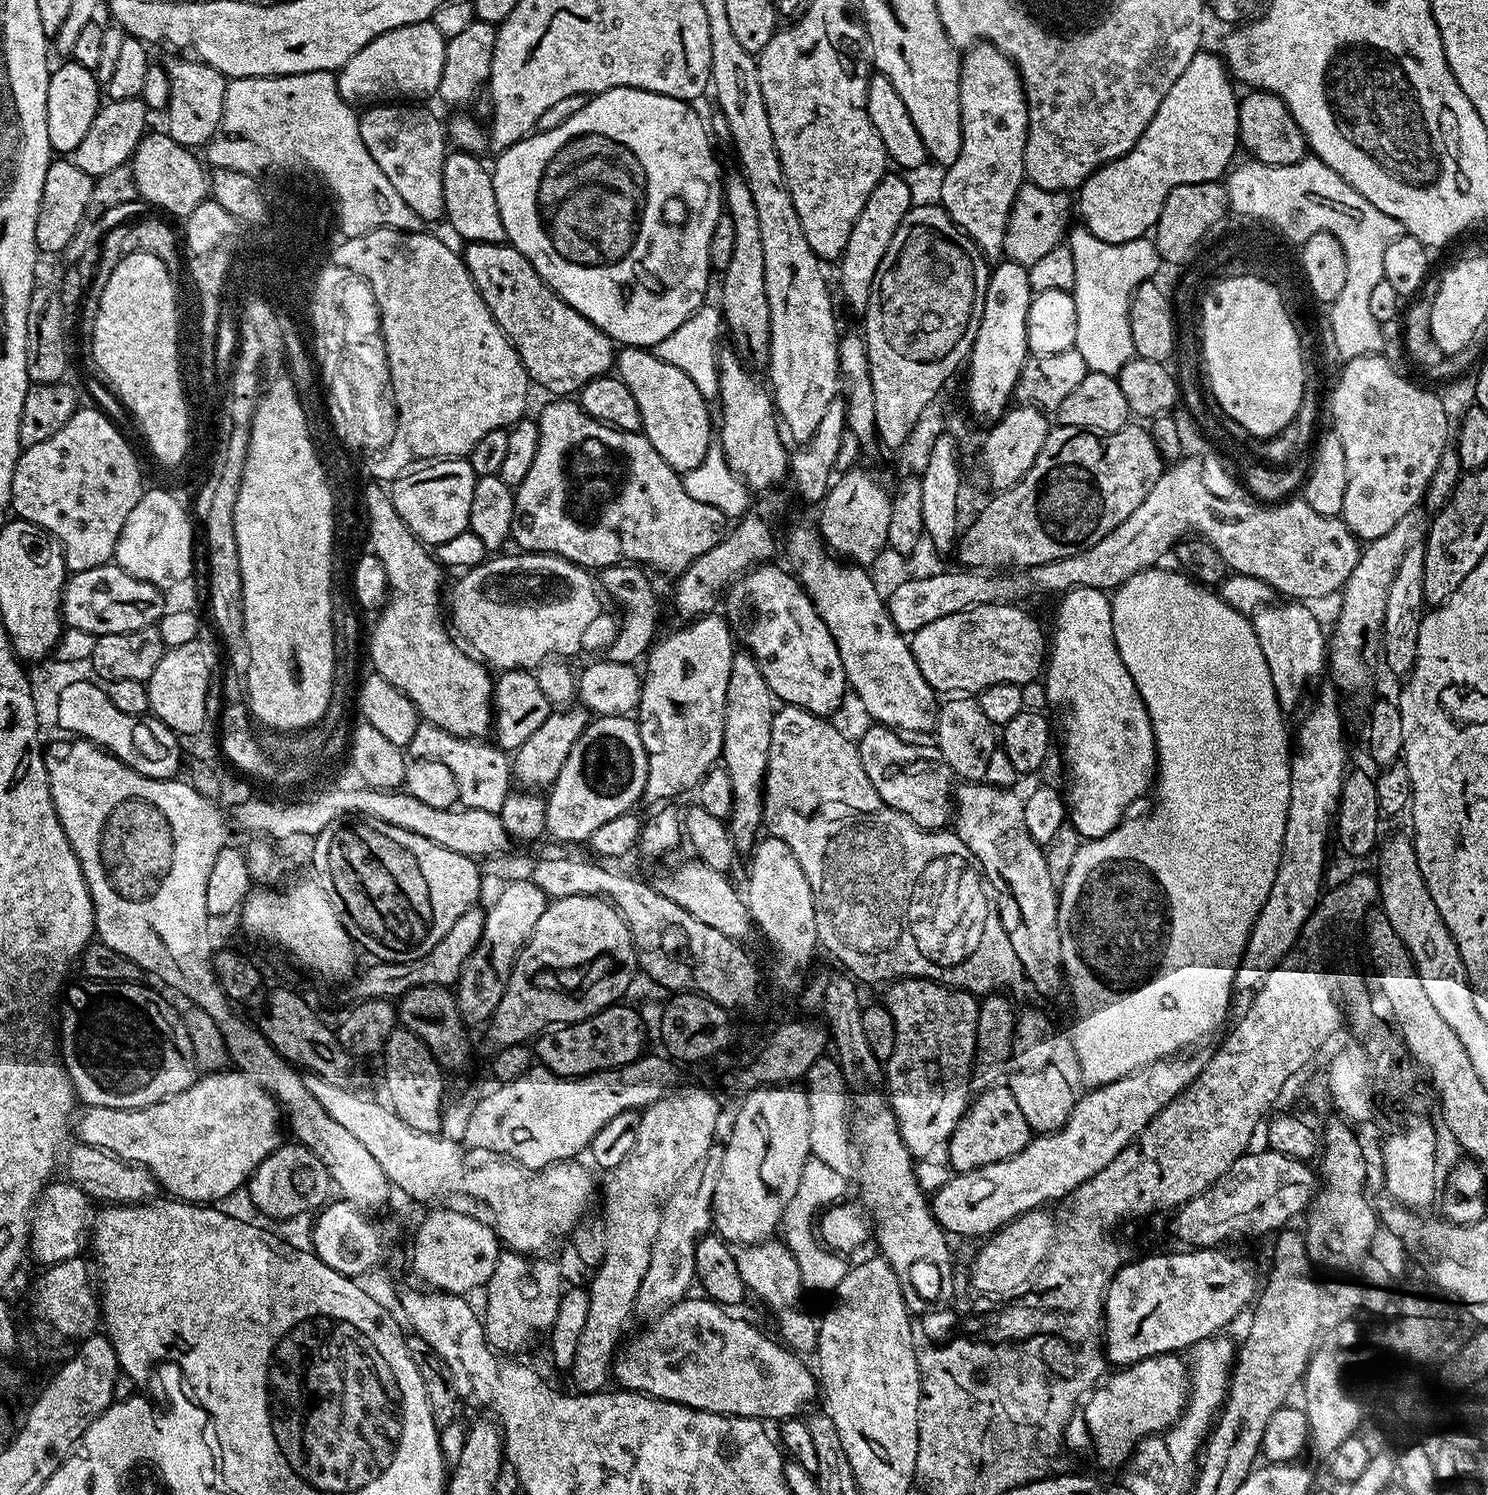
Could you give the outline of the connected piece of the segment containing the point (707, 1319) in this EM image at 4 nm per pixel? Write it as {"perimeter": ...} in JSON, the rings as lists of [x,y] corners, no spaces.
{"perimeter":[[[685,1298],[678,1301],[677,1304],[670,1306],[666,1311],[655,1317],[649,1323],[649,1328],[645,1332],[640,1332],[628,1345],[623,1345],[622,1351],[619,1353],[618,1359],[614,1364],[614,1376],[621,1380],[625,1389],[642,1392],[649,1396],[659,1396],[661,1400],[674,1400],[682,1404],[687,1404],[693,1408],[701,1408],[707,1412],[722,1412],[726,1416],[751,1416],[759,1418],[761,1421],[776,1420],[783,1421],[787,1418],[796,1418],[801,1415],[800,1411],[818,1396],[818,1380],[814,1375],[813,1369],[807,1368],[802,1361],[799,1360],[797,1353],[793,1349],[785,1346],[779,1339],[771,1340],[768,1336],[763,1336],[758,1329],[752,1324],[747,1324],[740,1316],[731,1316],[729,1309],[725,1305],[717,1303],[709,1298],[701,1298],[702,1300],[692,1300]]]}

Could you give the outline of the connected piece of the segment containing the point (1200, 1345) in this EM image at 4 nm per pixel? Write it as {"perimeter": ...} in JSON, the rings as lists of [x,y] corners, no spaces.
{"perimeter":[[[1224,1334],[1209,1336],[1207,1340],[1199,1340],[1190,1349],[1190,1395],[1184,1410],[1184,1415],[1167,1429],[1166,1439],[1170,1455],[1176,1467],[1184,1470],[1192,1459],[1197,1459],[1202,1445],[1210,1432],[1210,1425],[1223,1405],[1230,1383],[1230,1365],[1234,1360],[1234,1344],[1227,1340]]]}

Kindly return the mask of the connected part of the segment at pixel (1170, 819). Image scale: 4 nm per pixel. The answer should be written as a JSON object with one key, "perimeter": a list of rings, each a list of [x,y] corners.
{"perimeter":[[[1153,566],[1136,572],[1110,596],[1116,645],[1122,654],[1122,662],[1126,662],[1126,670],[1130,670],[1130,678],[1134,678],[1136,689],[1144,699],[1156,735],[1156,805],[1145,816],[1129,815],[1104,836],[1085,839],[1065,872],[1065,880],[1058,885],[1056,897],[1062,967],[1067,991],[1072,991],[1072,1004],[1076,1007],[1076,1021],[1068,1036],[1072,1039],[1080,1072],[1092,1086],[1109,1084],[1112,1080],[1127,1076],[1129,1072],[1135,1072],[1141,1064],[1150,1064],[1163,1056],[1175,1056],[1189,1046],[1199,1045],[1196,1043],[1203,1036],[1210,1035],[1227,1018],[1238,961],[1244,955],[1252,923],[1258,918],[1274,885],[1290,801],[1290,732],[1284,729],[1286,716],[1276,697],[1270,666],[1266,666],[1266,658],[1262,654],[1262,646],[1258,646],[1251,619],[1237,608],[1232,608],[1211,587],[1189,578],[1183,571],[1163,572],[1161,568]]]}

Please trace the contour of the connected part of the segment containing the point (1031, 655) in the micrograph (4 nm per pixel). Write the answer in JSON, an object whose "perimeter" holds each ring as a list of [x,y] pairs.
{"perimeter":[[[1019,603],[973,604],[961,612],[948,613],[930,621],[911,633],[910,643],[914,662],[922,670],[922,678],[940,694],[978,694],[986,686],[1010,682],[1028,686],[1046,668],[1046,628],[1039,624]]]}

